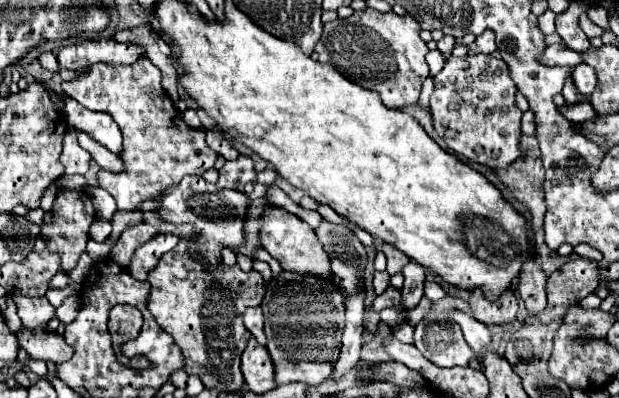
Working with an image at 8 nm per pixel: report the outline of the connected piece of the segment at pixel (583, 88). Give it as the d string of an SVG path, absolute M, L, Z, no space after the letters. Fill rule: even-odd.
M581 63L581 65L577 65L575 71L573 71L573 81L575 81L579 93L589 95L589 93L593 93L593 89L597 87L597 73L593 71L591 65L583 65L583 63Z

